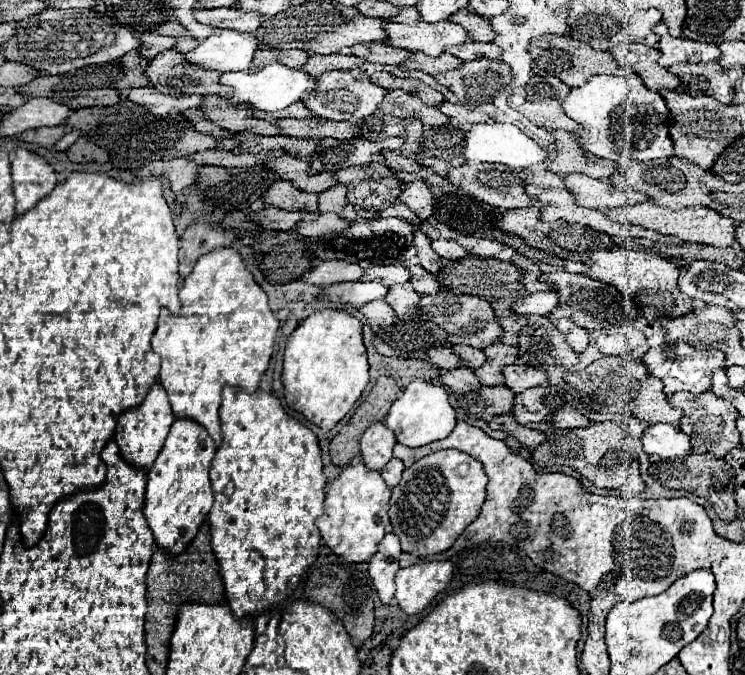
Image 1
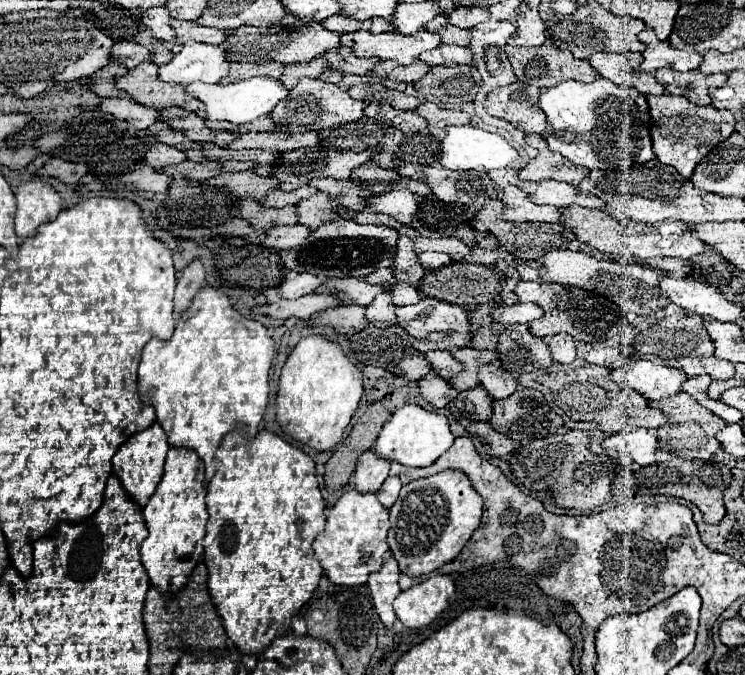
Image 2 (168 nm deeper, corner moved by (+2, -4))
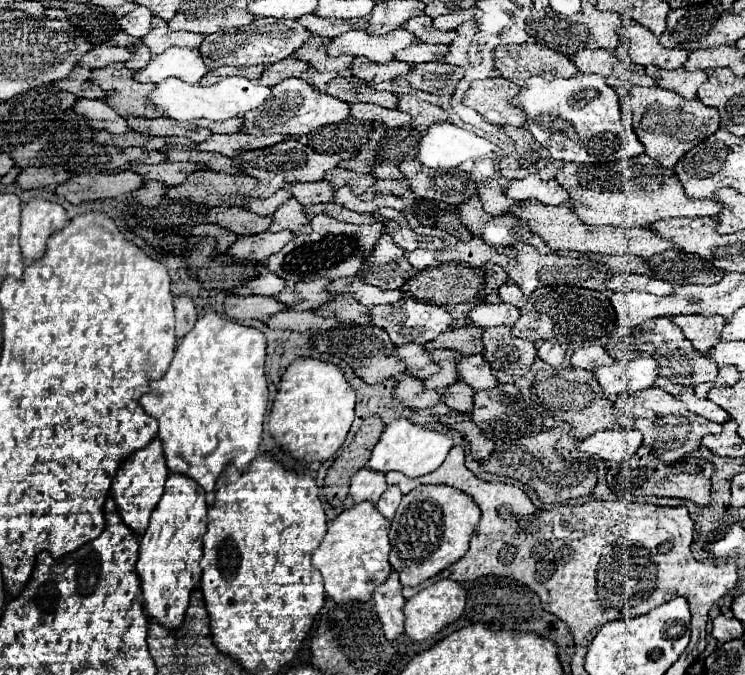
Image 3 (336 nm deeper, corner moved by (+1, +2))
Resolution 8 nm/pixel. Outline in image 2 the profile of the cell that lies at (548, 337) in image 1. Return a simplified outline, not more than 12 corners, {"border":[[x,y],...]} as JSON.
{"border":[[526,324],[500,334],[502,366],[514,374],[554,364],[548,342]]}

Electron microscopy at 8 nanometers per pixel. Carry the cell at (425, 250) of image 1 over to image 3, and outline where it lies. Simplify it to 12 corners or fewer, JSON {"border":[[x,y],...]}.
{"border":[[391,236],[375,242],[357,278],[401,288],[415,270]]}

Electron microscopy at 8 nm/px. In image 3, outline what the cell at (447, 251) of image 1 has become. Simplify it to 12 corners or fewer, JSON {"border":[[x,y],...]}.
{"border":[[435,250],[407,252],[415,270],[439,264]]}

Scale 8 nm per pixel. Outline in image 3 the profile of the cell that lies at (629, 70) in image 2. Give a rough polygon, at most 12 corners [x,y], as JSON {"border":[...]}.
{"border":[[579,50],[571,58],[581,74],[599,74],[611,88],[655,86],[637,64],[609,50]]}

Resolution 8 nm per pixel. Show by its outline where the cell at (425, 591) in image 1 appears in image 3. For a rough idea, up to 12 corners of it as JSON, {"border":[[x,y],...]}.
{"border":[[439,580],[405,604],[405,634],[433,638],[463,616],[465,590]]}

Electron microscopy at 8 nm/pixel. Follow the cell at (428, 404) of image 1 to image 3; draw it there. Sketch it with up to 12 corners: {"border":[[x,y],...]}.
{"border":[[397,418],[367,468],[419,478],[443,464],[449,436]]}

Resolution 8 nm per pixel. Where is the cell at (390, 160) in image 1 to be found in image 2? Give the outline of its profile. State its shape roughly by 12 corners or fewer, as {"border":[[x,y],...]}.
{"border":[[372,162],[358,166],[352,180],[398,182],[396,170],[384,170]]}

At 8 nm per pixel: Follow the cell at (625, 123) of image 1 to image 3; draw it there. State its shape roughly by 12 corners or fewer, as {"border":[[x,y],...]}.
{"border":[[597,74],[531,76],[511,100],[563,162],[643,154]]}

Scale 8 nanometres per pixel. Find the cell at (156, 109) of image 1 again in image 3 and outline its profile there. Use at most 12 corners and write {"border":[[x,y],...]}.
{"border":[[81,98],[73,112],[93,130],[127,132],[127,122],[103,100]]}

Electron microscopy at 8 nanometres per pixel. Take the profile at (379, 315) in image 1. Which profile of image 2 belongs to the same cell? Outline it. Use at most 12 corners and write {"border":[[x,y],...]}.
{"border":[[336,306],[310,318],[328,324],[340,334],[366,328],[366,306]]}

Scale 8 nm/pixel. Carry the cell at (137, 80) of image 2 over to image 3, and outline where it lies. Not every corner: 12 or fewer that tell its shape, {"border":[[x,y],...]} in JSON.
{"border":[[109,64],[89,78],[121,116],[157,118],[145,106],[155,84]]}

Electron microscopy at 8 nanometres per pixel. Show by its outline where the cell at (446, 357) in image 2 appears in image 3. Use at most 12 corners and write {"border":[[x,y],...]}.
{"border":[[403,344],[395,356],[405,372],[425,380],[439,366],[419,344]]}

